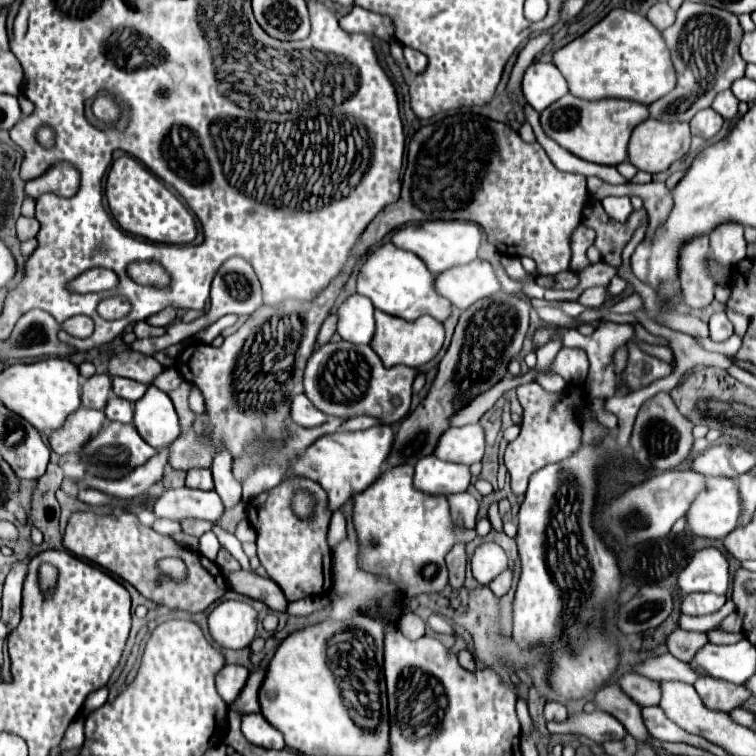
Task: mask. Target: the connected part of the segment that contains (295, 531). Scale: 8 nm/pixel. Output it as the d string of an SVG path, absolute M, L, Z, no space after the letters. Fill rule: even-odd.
M304 476L288 478L284 484L276 486L272 492L268 492L268 504L262 504L258 510L258 520L250 520L256 534L258 534L258 558L260 564L266 568L268 576L282 588L284 596L294 602L308 596L324 596L328 594L332 580L330 580L330 556L332 550L328 546L328 524L330 524L330 508L328 508L328 494L322 486L316 488L316 484ZM296 488L310 490L316 500L320 502L320 514L316 514L312 520L300 520L290 510L290 498Z

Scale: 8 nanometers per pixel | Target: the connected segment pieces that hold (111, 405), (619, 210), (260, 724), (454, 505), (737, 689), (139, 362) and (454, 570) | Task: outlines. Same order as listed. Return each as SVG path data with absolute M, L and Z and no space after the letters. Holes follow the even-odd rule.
M110 396L108 400L108 406L104 410L104 414L108 416L108 420L114 420L114 422L122 422L122 424L130 424L132 418L134 418L134 404L120 398L120 396Z
M608 196L602 200L602 206L604 206L606 214L612 216L612 220L616 220L620 224L626 224L634 212L634 206L628 196Z
M248 714L242 718L242 732L248 742L264 748L284 750L286 742L280 730L276 730L262 714ZM260 716L260 718L258 718Z
M460 492L460 494L450 494L448 502L450 502L454 522L462 524L466 528L474 528L476 514L478 514L476 498L470 492Z
M712 676L698 678L694 688L700 694L702 702L708 704L708 708L722 710L722 712L730 712L738 708L752 696L752 692L746 686L736 686L730 684L728 680L718 680Z
M130 348L110 356L110 362L108 362L108 374L112 378L122 376L122 378L138 380L142 384L150 384L154 380L154 376L158 376L162 370L164 370L164 366L160 362L156 362L152 356L146 356L142 352L130 350Z
M464 544L454 546L448 556L446 556L446 566L450 572L450 584L454 588L464 586L464 570L466 570L466 552L464 552Z

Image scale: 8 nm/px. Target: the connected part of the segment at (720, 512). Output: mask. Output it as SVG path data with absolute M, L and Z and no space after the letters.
M716 476L710 478L706 490L696 496L686 518L692 534L722 540L736 528L742 510L736 480Z

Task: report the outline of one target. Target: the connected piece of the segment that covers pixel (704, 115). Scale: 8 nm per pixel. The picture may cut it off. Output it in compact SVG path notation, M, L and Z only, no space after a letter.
M704 108L700 110L692 120L690 120L690 130L694 136L700 136L700 138L712 138L720 132L722 128L722 116L718 112L714 112L712 108Z

